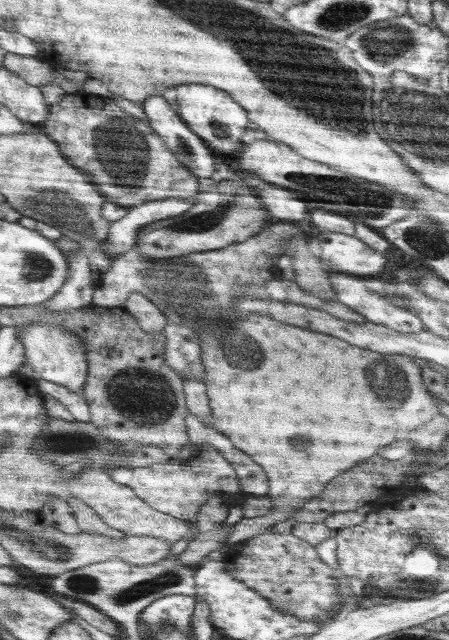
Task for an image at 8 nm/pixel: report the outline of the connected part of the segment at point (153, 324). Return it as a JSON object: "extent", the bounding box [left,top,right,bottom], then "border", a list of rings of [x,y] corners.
{"extent":[123,291,167,333],"border":[[[137,291],[128,297],[123,308],[136,318],[138,326],[146,333],[162,332],[166,326],[167,319],[158,306]]]}

